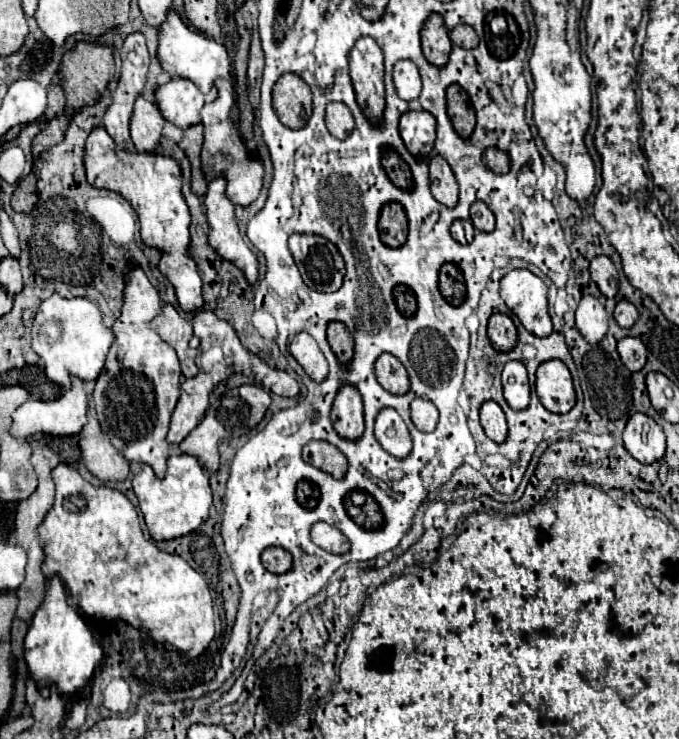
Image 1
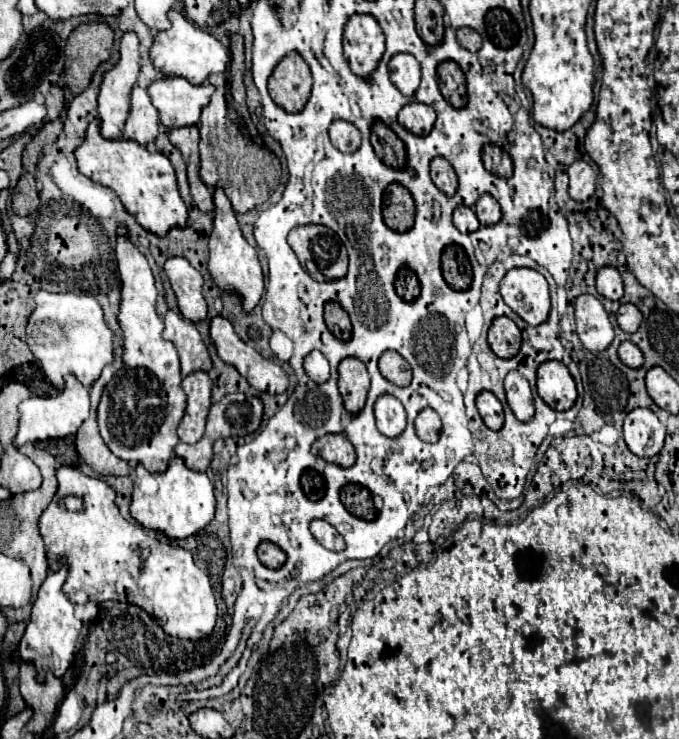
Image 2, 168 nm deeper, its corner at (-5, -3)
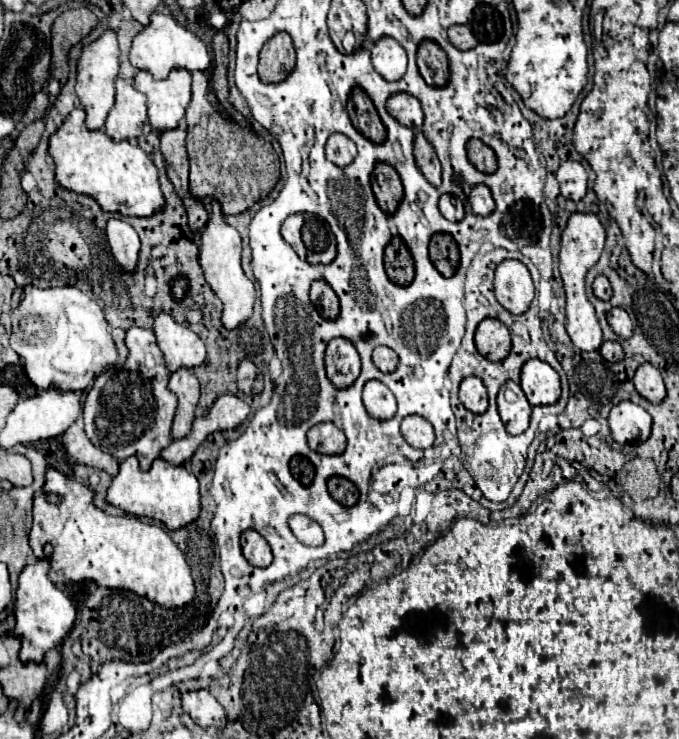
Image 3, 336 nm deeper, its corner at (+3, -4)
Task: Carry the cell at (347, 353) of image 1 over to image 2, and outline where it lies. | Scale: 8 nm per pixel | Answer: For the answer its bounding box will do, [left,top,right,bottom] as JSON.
[324,303,352,341]

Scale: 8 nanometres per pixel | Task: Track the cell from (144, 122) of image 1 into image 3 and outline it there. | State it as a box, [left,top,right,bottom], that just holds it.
[104,78,148,142]

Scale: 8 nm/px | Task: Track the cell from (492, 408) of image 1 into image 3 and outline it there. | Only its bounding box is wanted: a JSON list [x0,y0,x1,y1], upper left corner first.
[460,376,488,412]

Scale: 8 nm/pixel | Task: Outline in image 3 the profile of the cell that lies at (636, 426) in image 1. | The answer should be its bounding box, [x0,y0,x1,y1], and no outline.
[608,400,652,444]

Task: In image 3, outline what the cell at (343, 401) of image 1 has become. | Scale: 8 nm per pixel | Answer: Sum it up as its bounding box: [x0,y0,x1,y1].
[326,336,360,388]

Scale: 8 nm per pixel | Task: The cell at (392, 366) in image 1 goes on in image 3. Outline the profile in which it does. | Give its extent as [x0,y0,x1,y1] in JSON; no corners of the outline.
[372,346,398,372]

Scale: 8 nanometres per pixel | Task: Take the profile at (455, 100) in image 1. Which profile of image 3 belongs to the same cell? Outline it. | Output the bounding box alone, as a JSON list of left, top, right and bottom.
[416,40,448,86]

